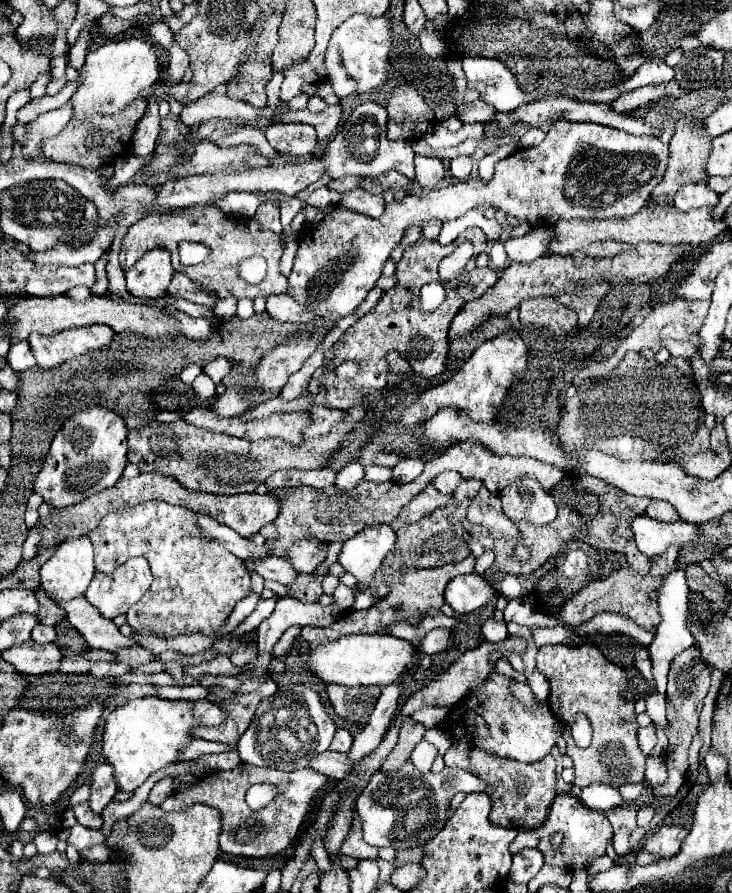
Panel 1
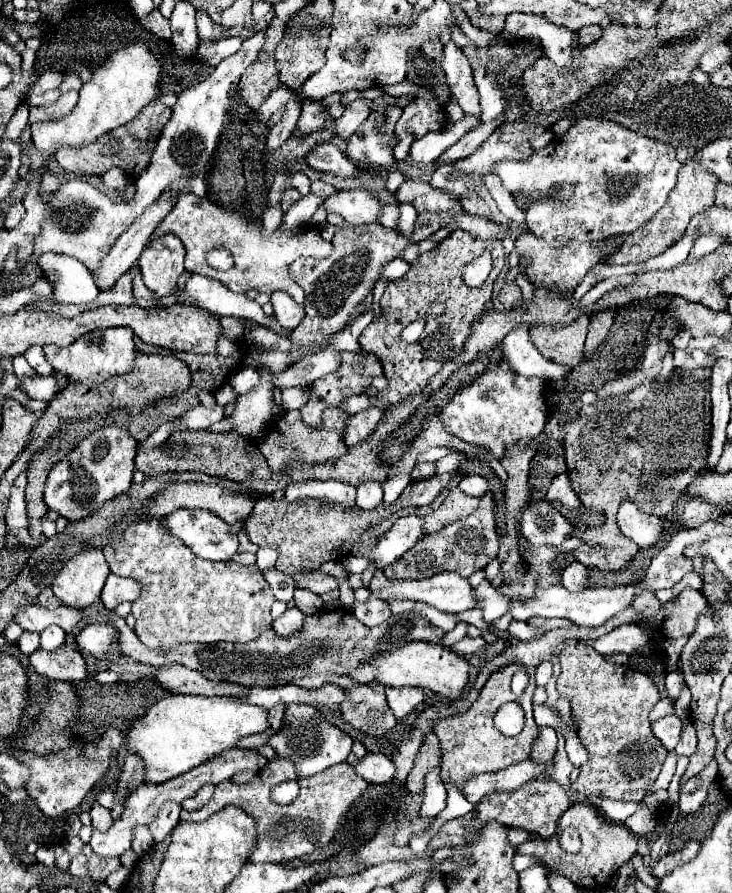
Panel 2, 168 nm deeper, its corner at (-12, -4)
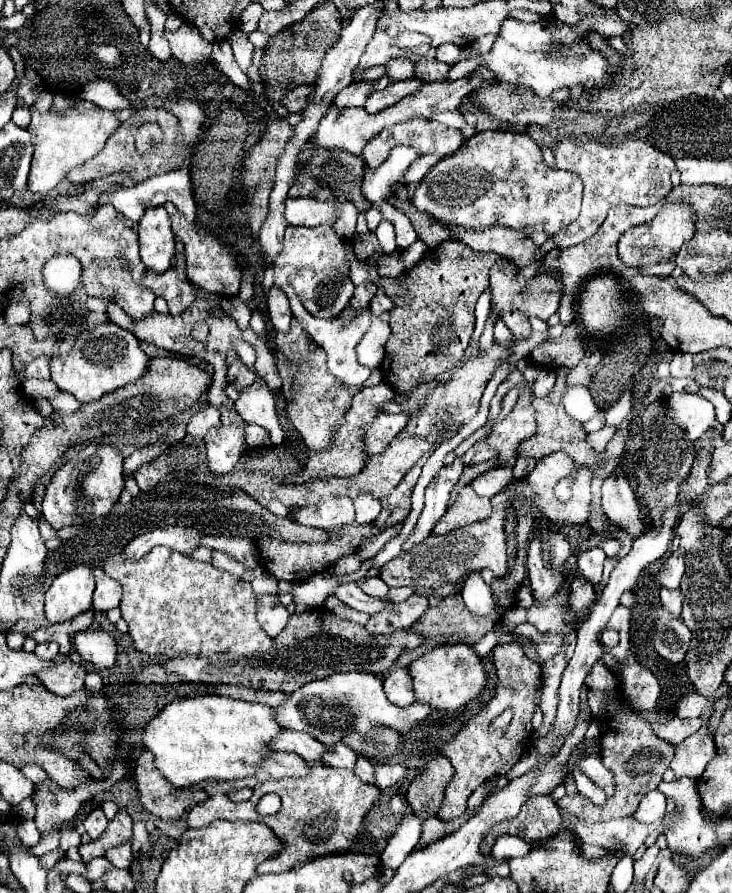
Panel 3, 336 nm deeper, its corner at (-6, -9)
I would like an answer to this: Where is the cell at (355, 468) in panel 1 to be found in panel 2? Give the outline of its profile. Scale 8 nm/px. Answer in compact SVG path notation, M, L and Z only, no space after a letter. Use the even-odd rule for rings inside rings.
M368 481L358 487L358 499L360 509L376 509L382 503L382 485L376 481Z

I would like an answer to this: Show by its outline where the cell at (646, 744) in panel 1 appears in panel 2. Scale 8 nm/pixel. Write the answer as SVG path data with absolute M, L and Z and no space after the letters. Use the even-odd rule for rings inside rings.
M666 715L666 717L662 717L662 719L652 723L652 731L662 741L662 745L668 751L672 751L678 745L678 741L680 741L684 725L686 725L686 721L680 719L678 715Z

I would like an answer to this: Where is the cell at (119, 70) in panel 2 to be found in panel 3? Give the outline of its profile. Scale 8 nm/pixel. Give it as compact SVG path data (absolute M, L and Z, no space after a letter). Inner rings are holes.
M94 108L90 112L80 112L72 110L64 116L54 116L54 112L32 112L32 124L30 124L30 134L34 134L34 158L32 158L32 168L28 176L28 190L38 192L46 196L52 188L56 188L66 172L70 172L74 166L86 162L92 158L96 152L104 148L104 142L108 140L110 134L114 134L120 126L120 120L116 112L104 110L104 108Z

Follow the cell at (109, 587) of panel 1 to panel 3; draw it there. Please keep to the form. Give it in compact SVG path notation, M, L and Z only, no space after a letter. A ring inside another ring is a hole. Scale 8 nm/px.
M94 568L94 578L96 578L96 590L94 590L92 608L100 612L116 608L122 598L122 586L116 580L110 580L100 568Z

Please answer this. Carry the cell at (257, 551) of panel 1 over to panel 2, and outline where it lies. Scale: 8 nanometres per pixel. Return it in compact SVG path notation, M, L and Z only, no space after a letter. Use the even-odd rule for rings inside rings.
M176 509L176 513L170 513L162 519L164 529L168 529L174 537L178 537L186 547L192 549L194 555L208 559L208 561L228 561L238 551L238 539L230 533L230 527L226 521L216 517L214 513L208 513L206 509Z

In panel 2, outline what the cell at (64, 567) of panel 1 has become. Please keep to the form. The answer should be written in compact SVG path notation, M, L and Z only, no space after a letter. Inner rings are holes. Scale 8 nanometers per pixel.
M86 549L78 557L72 557L52 583L56 599L74 609L92 605L104 587L110 569L100 549Z

